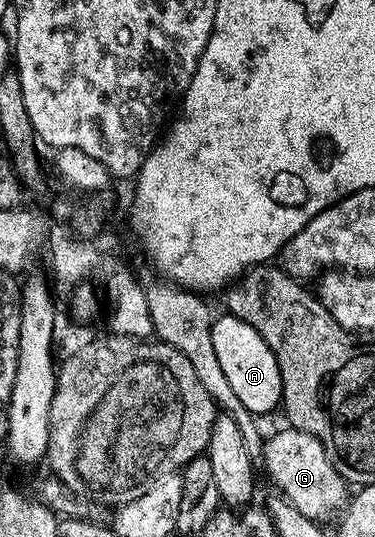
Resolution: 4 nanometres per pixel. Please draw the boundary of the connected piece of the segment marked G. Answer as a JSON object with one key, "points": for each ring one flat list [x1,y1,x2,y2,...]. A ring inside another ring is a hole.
{"points":[[290,425,284,428,284,431,277,432,272,439,270,436,263,444,262,458,267,459,267,475,275,482,274,490,297,505,305,517,316,521,334,520,349,502,347,480,341,477,341,473,337,473,317,437]]}

